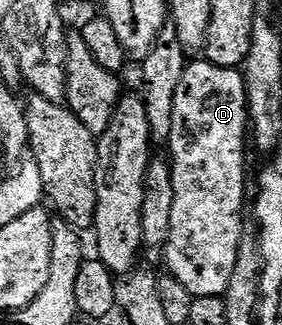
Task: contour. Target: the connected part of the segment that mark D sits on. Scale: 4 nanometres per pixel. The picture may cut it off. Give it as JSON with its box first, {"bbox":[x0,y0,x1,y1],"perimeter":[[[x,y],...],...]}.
{"bbox":[163,60,250,298],"perimeter":[[[192,60],[187,63],[182,72],[182,80],[178,83],[178,92],[174,92],[174,116],[170,124],[170,136],[166,143],[166,149],[172,153],[170,165],[172,167],[172,179],[174,180],[174,209],[170,211],[170,236],[164,249],[163,265],[168,266],[167,273],[186,288],[193,298],[202,296],[214,296],[219,298],[226,292],[230,284],[230,275],[234,273],[234,264],[238,264],[238,248],[240,236],[245,233],[244,226],[244,138],[249,137],[250,123],[248,120],[248,97],[244,88],[244,75],[239,69],[231,70],[210,64],[207,60]]]}

